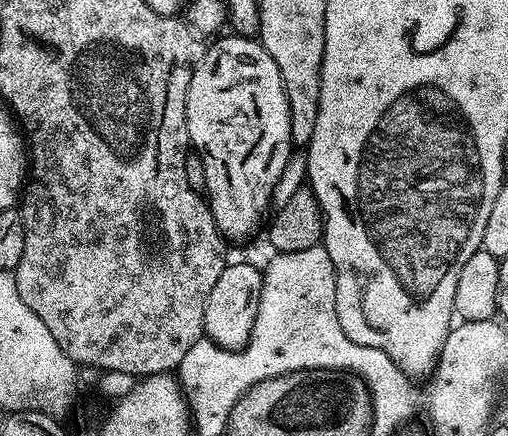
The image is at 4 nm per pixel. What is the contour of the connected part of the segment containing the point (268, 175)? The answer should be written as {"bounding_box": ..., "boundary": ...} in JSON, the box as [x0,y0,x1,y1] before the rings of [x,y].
{"bounding_box":[186,33,292,241],"boundary":[[[235,33],[228,35],[227,39],[215,38],[215,43],[207,51],[205,48],[194,64],[186,98],[186,128],[193,150],[204,161],[204,195],[210,204],[218,232],[233,241],[248,238],[257,229],[262,214],[271,210],[274,190],[280,181],[280,173],[284,173],[284,165],[288,165],[292,144],[288,97],[284,93],[284,81],[280,81],[276,61],[268,57],[257,38],[246,38]]]}

